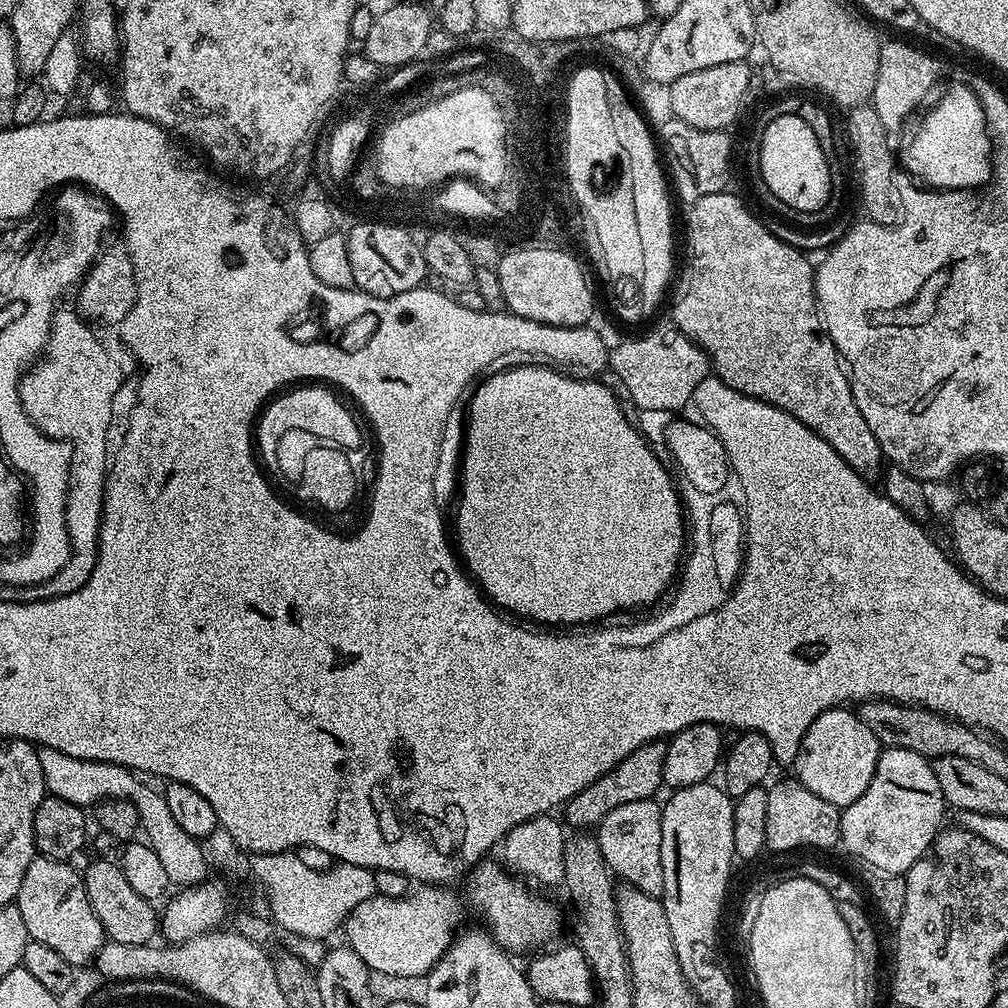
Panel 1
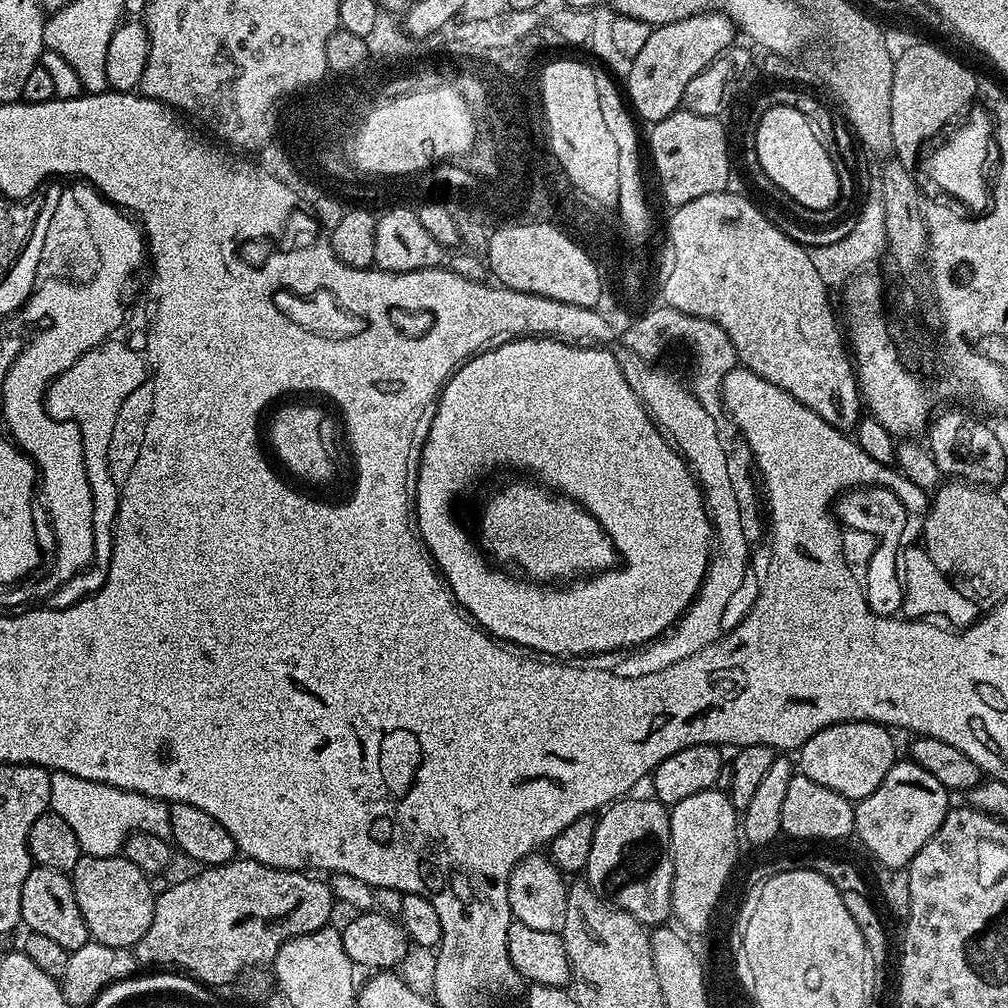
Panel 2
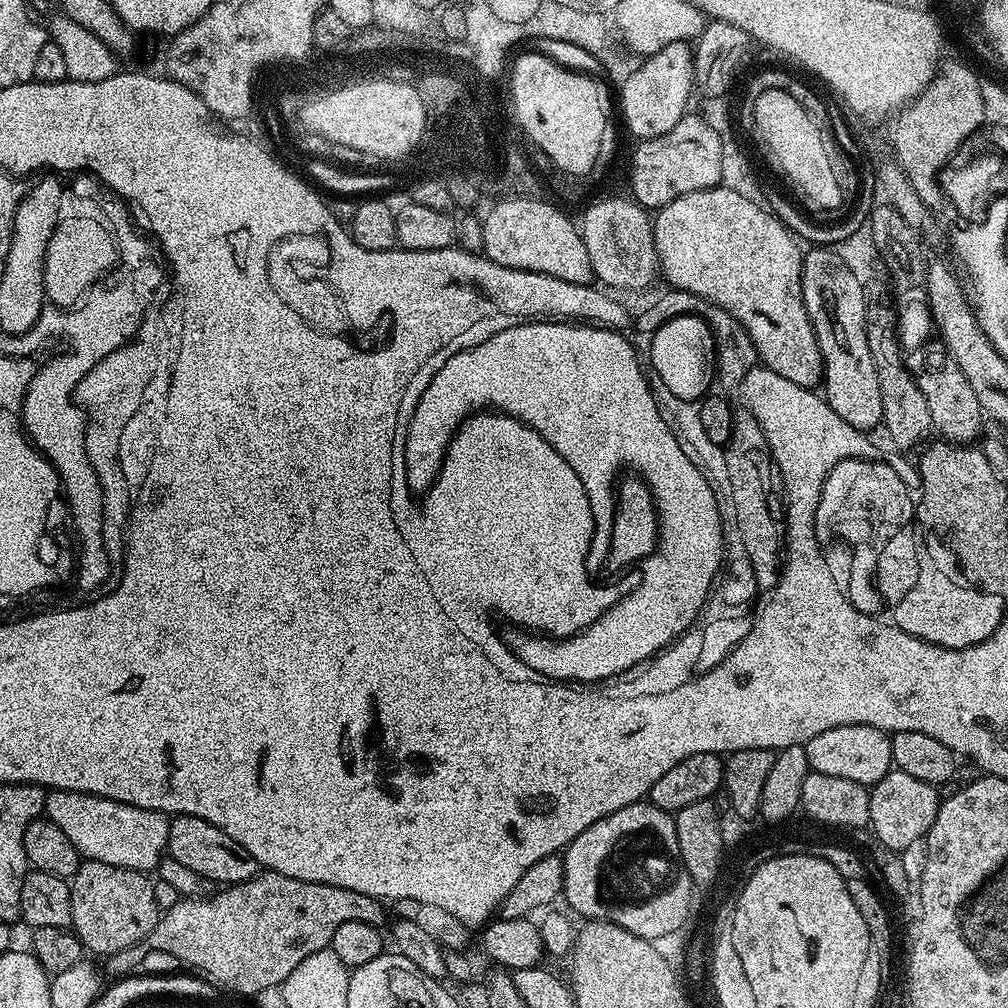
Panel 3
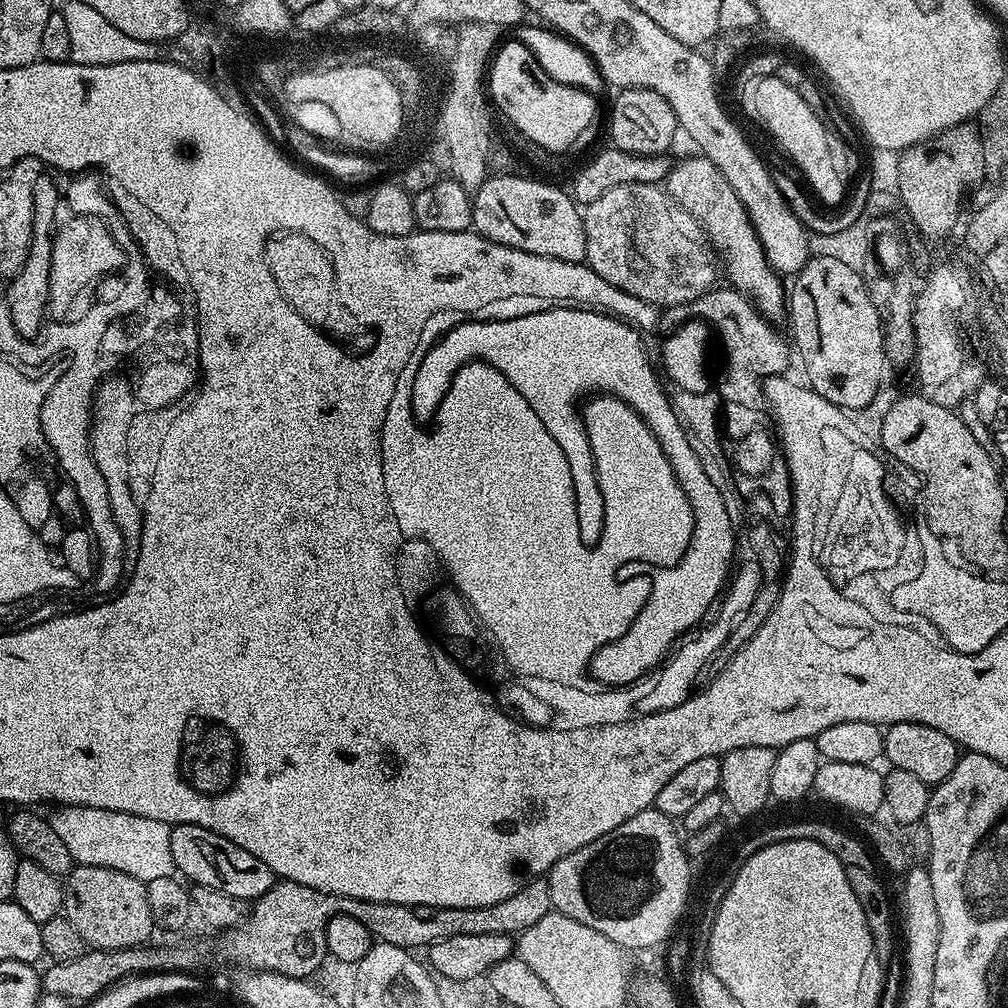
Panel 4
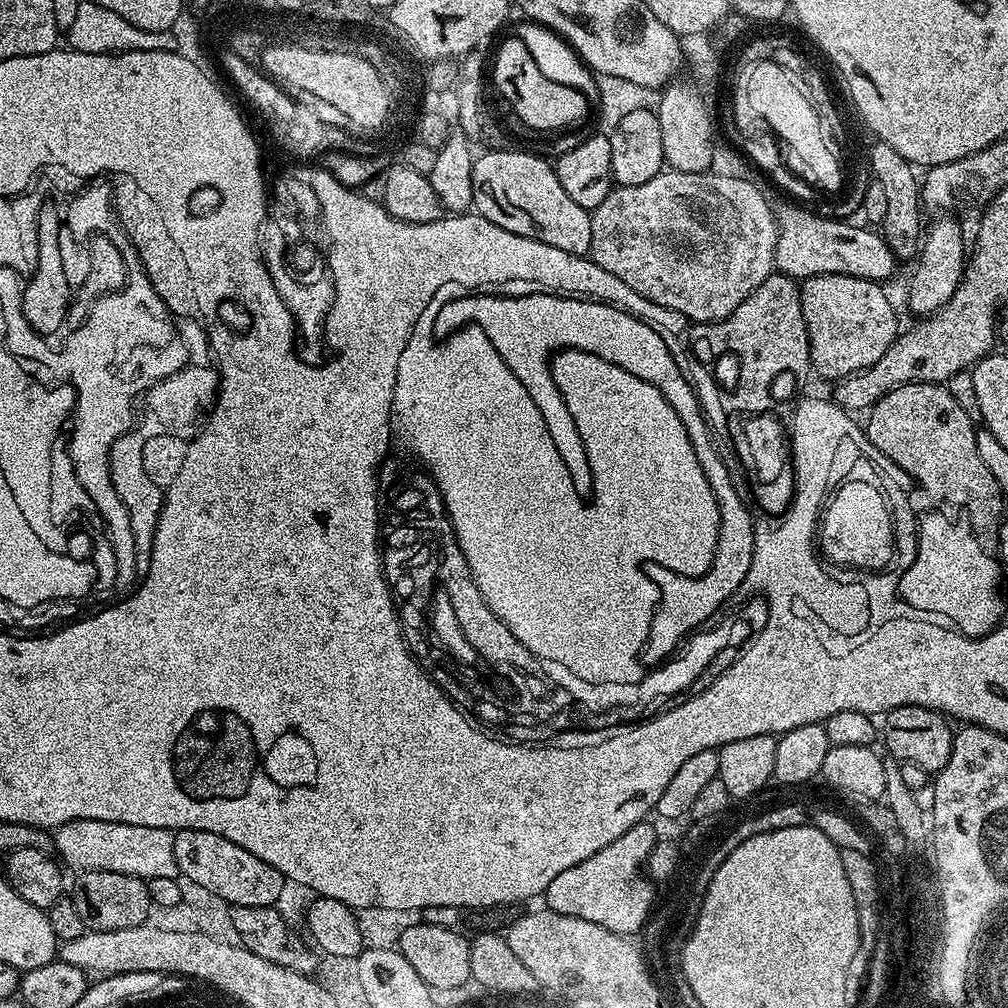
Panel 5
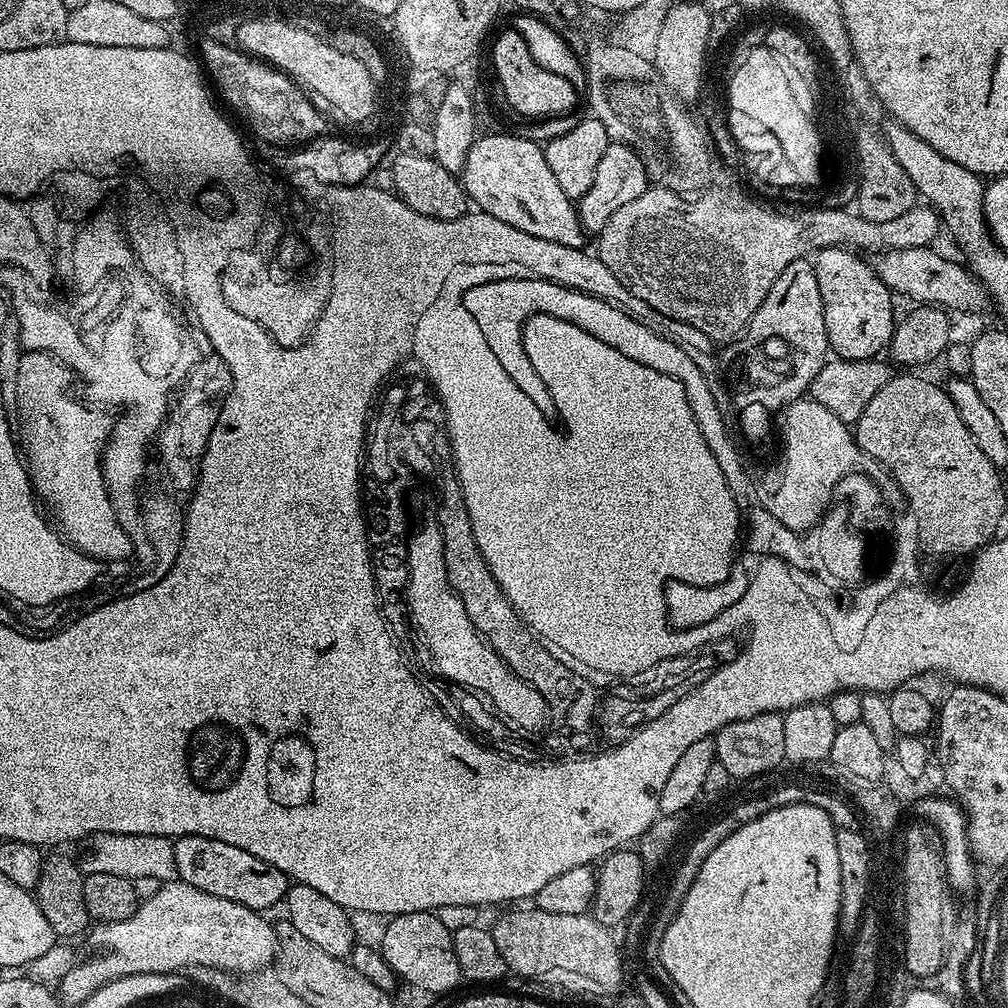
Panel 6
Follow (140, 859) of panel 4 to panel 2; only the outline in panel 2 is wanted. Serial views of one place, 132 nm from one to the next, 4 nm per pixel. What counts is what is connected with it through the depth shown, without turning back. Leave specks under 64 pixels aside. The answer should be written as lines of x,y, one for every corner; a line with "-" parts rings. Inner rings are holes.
52,772
48,806
51,812
58,814
58,818
62,818
62,822
66,822
66,826
70,826
70,830
74,830
74,838
78,838
78,846
85,856
106,858
110,854
108,840
120,846
133,832
165,838
172,835
169,805
165,801
122,790
118,786
94,782
90,778
78,778
78,774

